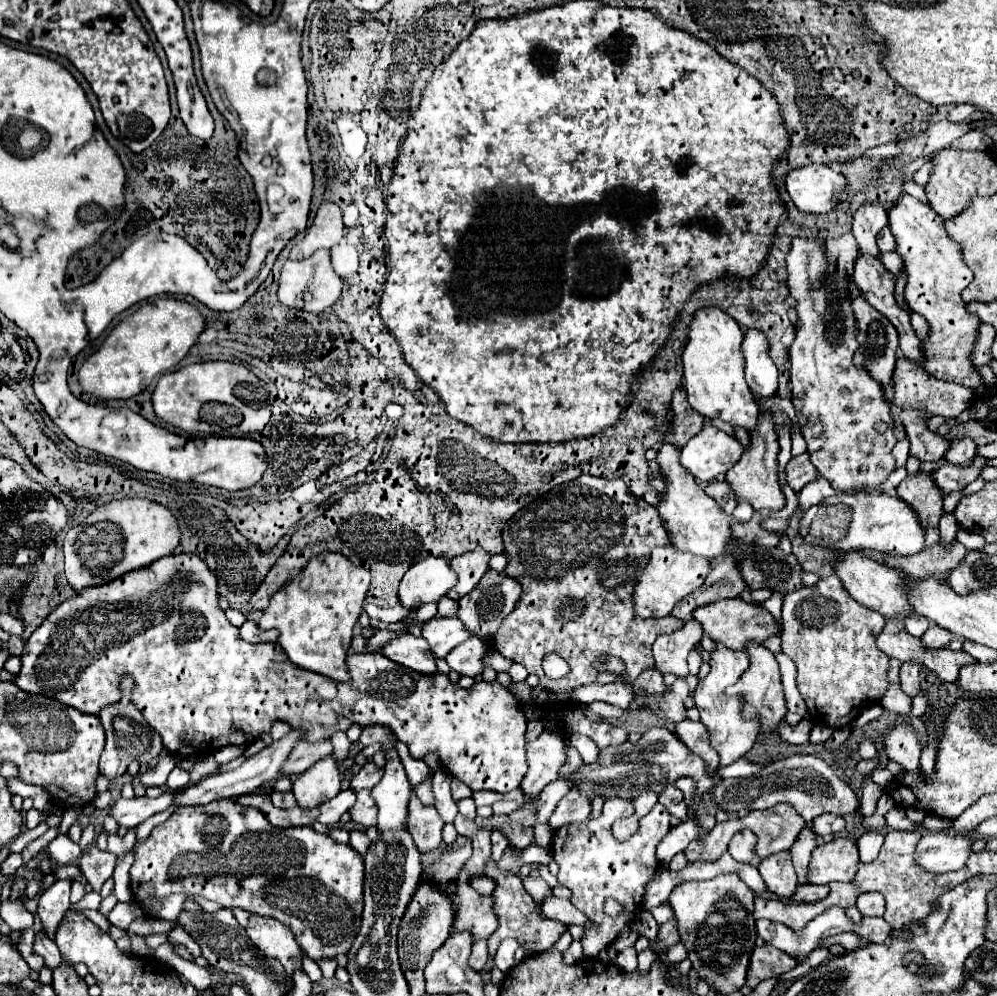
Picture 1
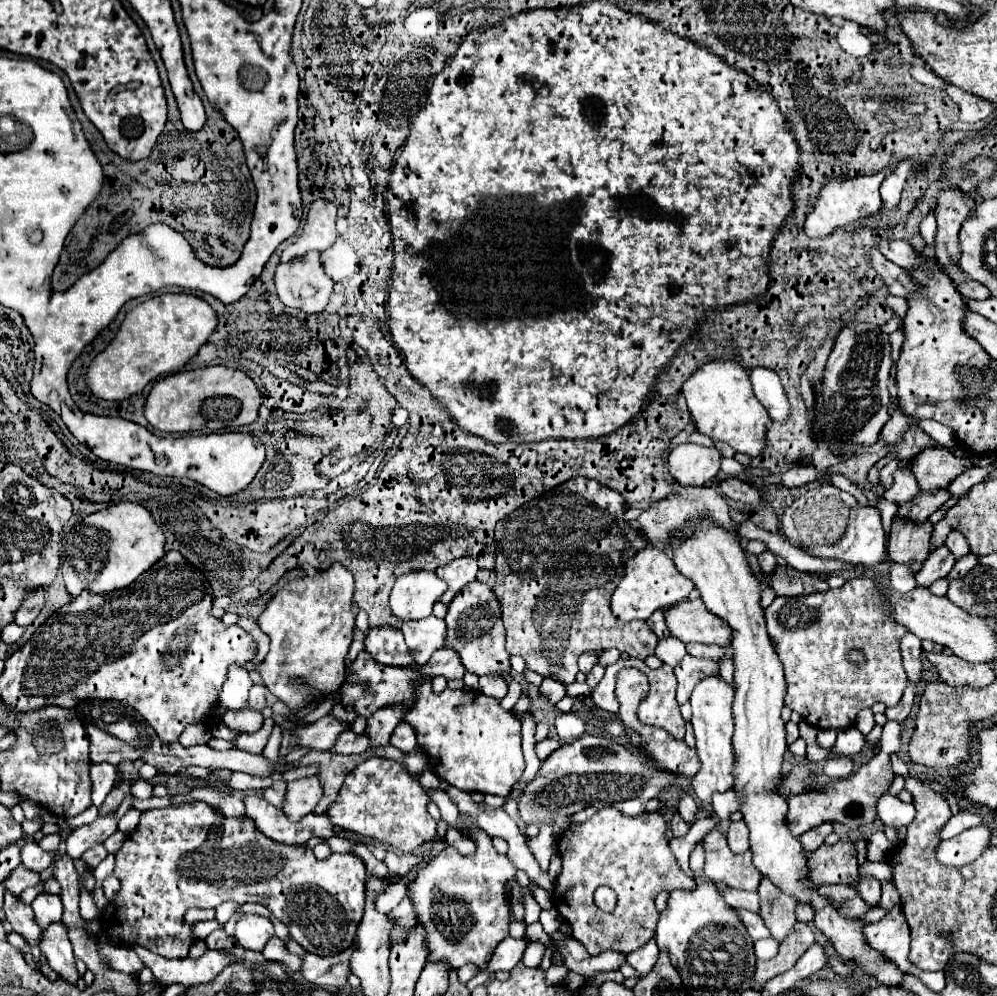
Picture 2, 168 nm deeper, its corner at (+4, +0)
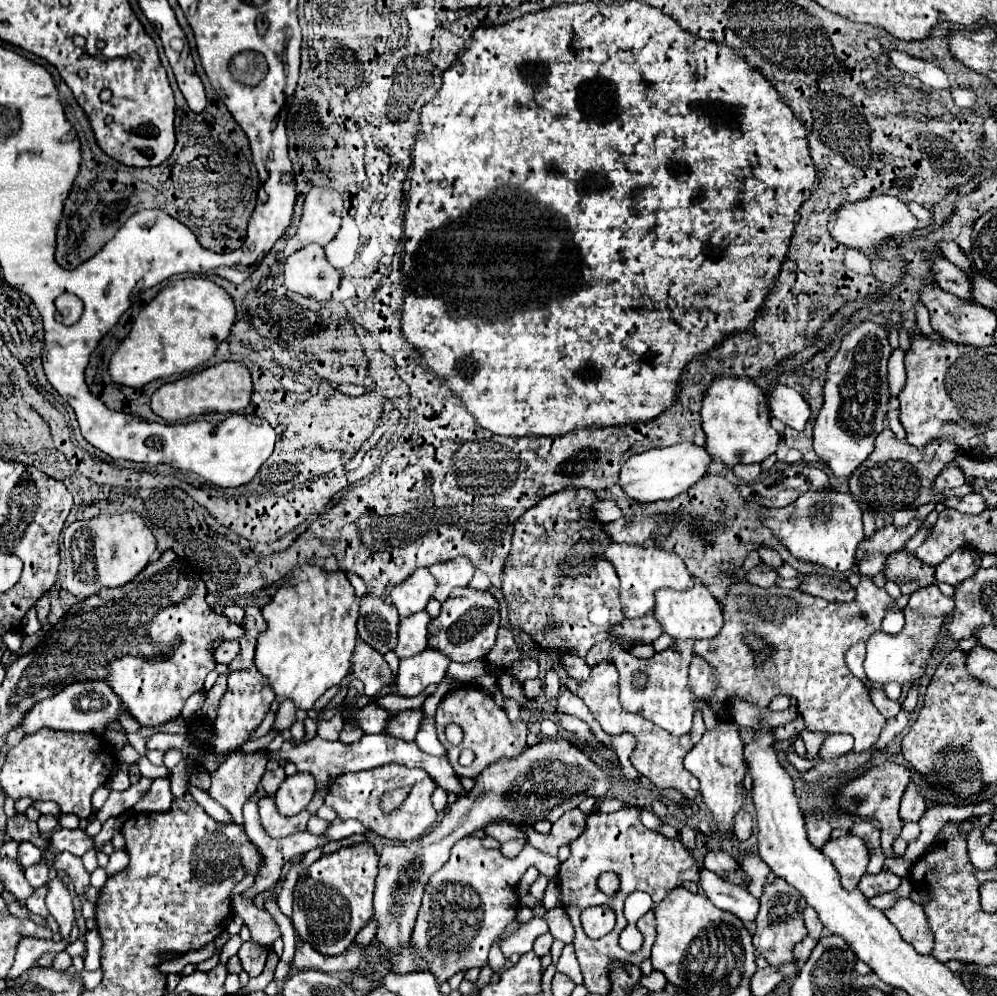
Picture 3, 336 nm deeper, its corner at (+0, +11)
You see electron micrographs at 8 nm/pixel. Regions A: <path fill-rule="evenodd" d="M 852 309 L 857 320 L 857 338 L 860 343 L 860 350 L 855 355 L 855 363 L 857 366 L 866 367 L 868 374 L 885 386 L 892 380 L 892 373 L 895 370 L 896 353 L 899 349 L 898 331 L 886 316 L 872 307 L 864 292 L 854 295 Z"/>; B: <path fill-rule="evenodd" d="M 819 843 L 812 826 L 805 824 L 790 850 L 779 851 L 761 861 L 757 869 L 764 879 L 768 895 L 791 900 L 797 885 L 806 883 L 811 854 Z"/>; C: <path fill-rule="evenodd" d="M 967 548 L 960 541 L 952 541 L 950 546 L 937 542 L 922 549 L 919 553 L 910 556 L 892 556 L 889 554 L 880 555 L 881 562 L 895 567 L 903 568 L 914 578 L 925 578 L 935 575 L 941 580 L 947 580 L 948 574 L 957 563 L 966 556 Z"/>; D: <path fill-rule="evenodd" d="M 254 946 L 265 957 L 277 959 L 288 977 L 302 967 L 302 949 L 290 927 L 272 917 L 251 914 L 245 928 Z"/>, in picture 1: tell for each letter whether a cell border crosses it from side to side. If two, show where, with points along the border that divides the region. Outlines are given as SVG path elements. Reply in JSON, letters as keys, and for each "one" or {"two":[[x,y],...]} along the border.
{"A":"one","B":{"two":[[790,850],[792,866],[799,884]]},"C":"one","D":"one"}

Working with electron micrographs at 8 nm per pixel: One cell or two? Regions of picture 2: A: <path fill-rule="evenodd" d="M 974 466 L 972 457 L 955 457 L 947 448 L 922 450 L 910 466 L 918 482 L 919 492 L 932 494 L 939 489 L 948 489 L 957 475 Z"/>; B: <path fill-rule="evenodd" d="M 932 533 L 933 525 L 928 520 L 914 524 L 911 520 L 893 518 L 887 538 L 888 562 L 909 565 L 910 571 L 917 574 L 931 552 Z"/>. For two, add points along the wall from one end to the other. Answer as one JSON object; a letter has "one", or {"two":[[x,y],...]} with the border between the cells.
{"A":"one","B":"one"}

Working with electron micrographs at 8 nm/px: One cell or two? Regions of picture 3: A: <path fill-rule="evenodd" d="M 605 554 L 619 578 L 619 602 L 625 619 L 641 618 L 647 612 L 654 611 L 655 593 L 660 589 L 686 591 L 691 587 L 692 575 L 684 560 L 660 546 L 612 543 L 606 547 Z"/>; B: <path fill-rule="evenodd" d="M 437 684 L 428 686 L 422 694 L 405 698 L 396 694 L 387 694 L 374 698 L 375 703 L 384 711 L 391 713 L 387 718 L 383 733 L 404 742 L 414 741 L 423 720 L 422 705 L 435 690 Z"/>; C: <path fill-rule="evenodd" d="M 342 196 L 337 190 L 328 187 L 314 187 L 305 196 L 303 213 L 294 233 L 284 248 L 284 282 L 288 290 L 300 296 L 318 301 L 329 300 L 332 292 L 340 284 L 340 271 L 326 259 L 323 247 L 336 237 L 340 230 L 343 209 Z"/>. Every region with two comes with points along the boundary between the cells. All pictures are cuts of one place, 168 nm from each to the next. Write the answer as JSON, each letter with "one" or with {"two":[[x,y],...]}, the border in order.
{"A":"one","B":{"two":[[420,708],[408,708],[391,714]]},"C":{"two":[[322,247],[318,243],[307,243],[285,257]]}}

